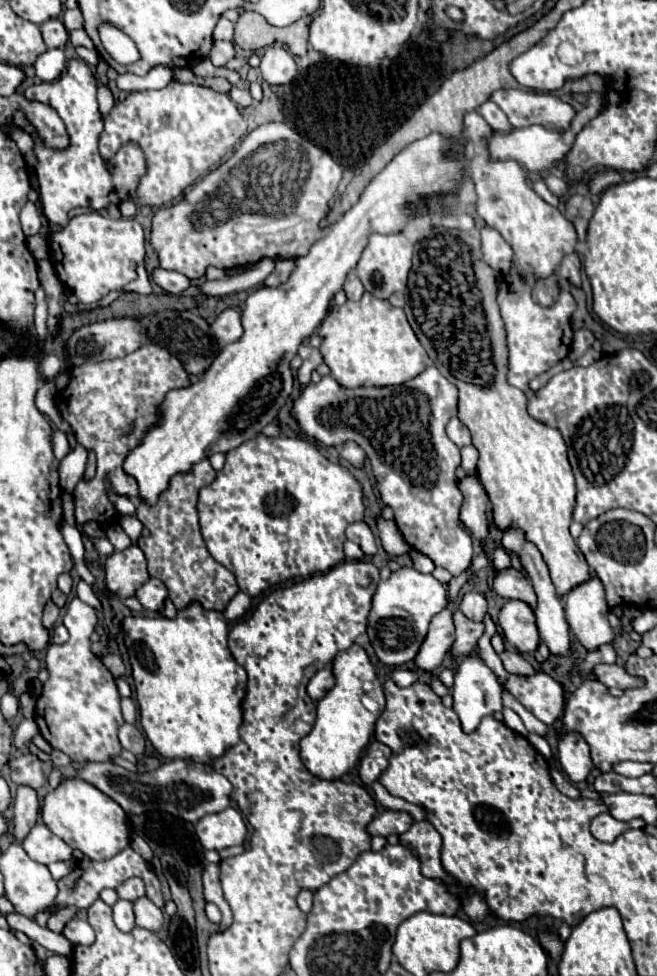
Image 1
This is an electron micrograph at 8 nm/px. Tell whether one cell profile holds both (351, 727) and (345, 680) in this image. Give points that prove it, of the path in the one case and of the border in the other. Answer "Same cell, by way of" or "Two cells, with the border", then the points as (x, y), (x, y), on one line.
Same cell, by way of (353, 693)

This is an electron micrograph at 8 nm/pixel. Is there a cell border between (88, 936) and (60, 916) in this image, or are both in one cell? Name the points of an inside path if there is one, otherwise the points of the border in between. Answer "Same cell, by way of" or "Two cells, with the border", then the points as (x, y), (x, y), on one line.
Two cells, with the border (62, 933), (64, 926), (70, 920), (72, 920), (72, 918), (75, 918), (80, 915)

